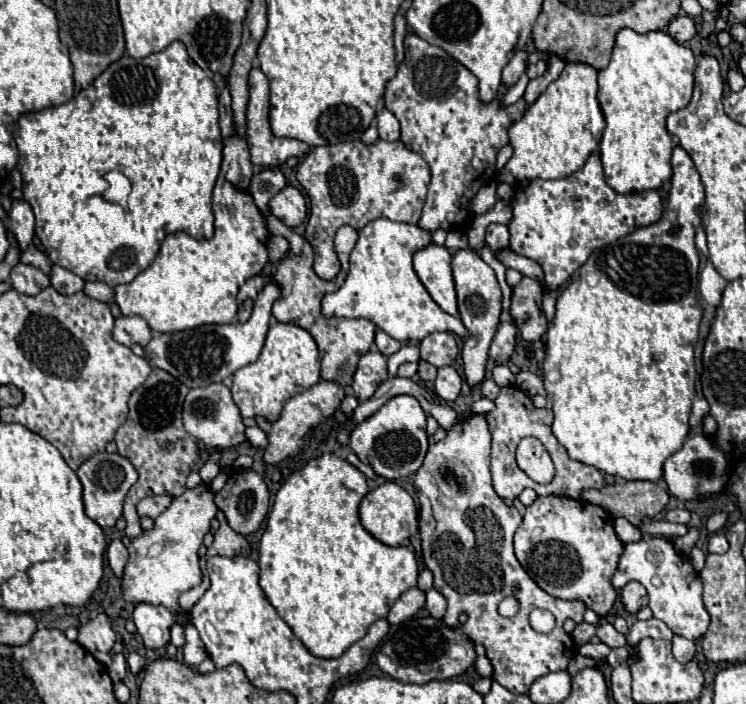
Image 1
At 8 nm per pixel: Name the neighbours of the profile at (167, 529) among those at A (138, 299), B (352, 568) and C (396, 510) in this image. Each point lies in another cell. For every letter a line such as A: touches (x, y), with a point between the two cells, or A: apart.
A: apart
B: apart
C: apart

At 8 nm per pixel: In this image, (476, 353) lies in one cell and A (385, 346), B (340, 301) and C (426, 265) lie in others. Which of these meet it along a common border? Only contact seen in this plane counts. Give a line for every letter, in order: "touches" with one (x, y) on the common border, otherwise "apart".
A: apart
B: touches (464, 327)
C: touches (454, 285)

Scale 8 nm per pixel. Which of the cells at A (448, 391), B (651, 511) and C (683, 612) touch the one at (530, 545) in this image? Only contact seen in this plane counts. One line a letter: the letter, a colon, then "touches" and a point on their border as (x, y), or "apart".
A: apart
B: touches (599, 506)
C: touches (616, 570)

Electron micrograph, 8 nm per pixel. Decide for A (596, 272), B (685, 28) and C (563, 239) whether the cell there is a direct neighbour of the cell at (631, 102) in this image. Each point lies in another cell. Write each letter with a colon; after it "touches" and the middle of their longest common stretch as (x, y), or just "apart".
A: touches (670, 161)
B: touches (675, 39)
C: touches (612, 187)

